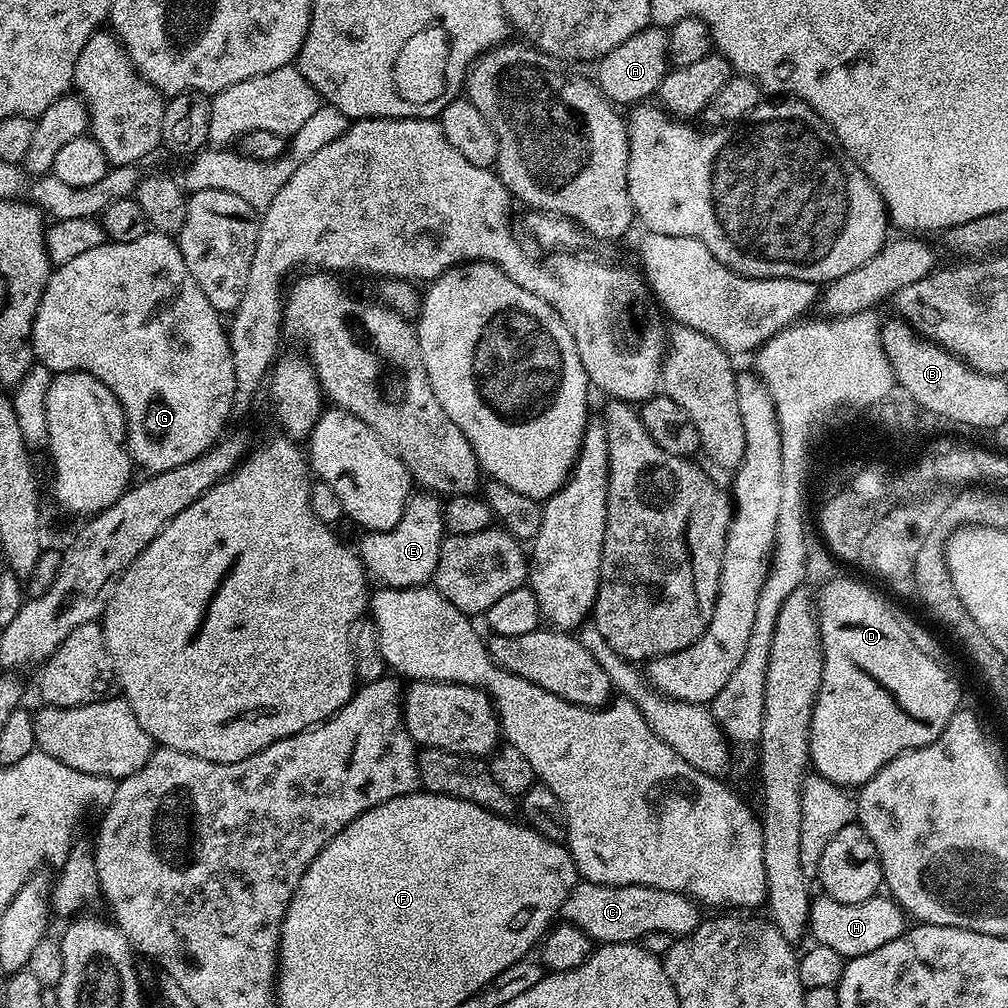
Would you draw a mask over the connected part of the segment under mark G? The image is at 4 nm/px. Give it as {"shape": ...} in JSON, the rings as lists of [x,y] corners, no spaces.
{"shape":[[[149,230],[135,242],[94,246],[53,271],[34,318],[32,355],[53,374],[88,372],[101,380],[124,411],[126,443],[133,461],[155,474],[196,460],[225,435],[236,383],[232,347],[225,321],[220,320],[221,313],[210,306],[186,270],[179,243],[163,232]]]}

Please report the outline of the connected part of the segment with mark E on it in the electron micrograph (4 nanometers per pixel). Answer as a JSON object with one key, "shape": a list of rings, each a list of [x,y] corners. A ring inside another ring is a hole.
{"shape":[[[413,494],[408,497],[408,505],[398,522],[390,530],[381,532],[364,532],[361,535],[358,555],[364,563],[364,571],[377,585],[385,588],[418,588],[427,585],[436,575],[438,558],[446,539],[444,531],[444,505],[441,497],[436,494]]]}

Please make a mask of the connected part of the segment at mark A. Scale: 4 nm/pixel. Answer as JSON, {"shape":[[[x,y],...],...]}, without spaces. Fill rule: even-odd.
{"shape":[[[660,26],[643,28],[638,34],[626,38],[622,46],[614,46],[610,54],[600,57],[595,68],[594,79],[600,85],[604,97],[612,101],[613,105],[635,106],[647,101],[659,93],[662,78],[670,70],[668,32]]]}

